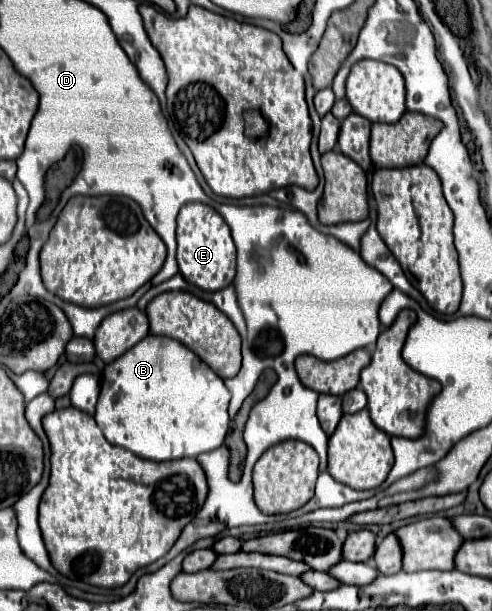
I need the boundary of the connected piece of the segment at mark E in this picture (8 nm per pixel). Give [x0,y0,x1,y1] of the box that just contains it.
[176,202,236,292]

